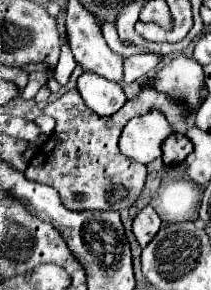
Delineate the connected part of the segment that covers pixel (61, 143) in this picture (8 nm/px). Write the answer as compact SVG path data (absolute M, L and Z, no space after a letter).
M77 88L67 90L43 108L43 114L49 114L57 120L57 126L29 160L25 178L53 186L59 192L61 202L69 210L121 210L133 206L143 190L147 166L127 160L121 154L117 142L123 126L133 116L145 114L149 108L159 108L161 112L167 112L167 108L175 108L175 114L167 118L175 132L187 132L187 128L191 126L193 118L185 116L187 110L181 104L151 88L143 88L137 98L125 102L125 106L109 118L99 118L97 114L85 110L85 102L81 100Z

